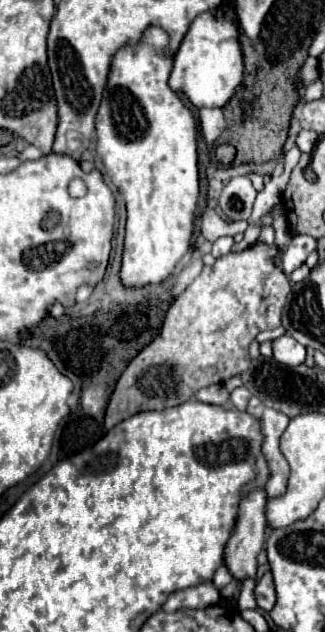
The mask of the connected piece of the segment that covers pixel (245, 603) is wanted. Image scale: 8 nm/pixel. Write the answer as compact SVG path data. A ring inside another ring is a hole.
M245 580L241 584L241 594L237 598L237 610L247 610L247 608L257 608L255 604L255 596L253 596L253 586L255 586L255 580Z

